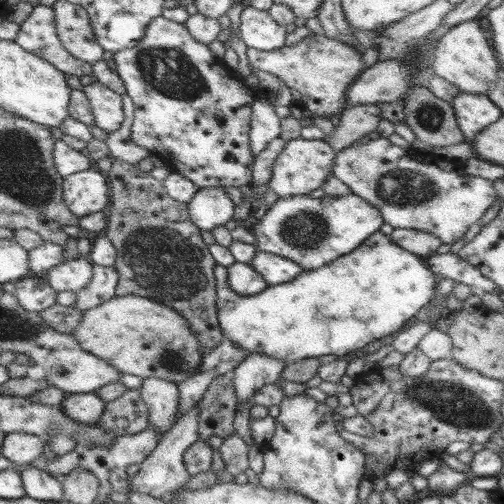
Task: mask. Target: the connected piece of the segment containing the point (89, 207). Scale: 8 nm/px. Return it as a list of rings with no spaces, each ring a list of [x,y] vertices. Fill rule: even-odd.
[[[88,169],[65,176],[62,181],[62,196],[66,208],[77,217],[106,210],[111,193],[103,172]]]

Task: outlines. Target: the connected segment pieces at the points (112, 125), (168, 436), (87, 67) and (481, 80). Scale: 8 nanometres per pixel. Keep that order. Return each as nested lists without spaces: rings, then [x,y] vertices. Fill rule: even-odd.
[[[97,80],[83,86],[82,90],[90,101],[95,119],[94,125],[102,128],[106,133],[117,131],[126,120],[123,109],[124,98],[120,93],[112,91]]]
[[[196,402],[188,412],[184,412],[182,418],[179,418],[178,421],[172,424],[170,431],[166,431],[162,435],[162,438],[147,459],[141,462],[138,474],[129,479],[131,488],[126,492],[127,495],[130,492],[136,491],[157,499],[165,499],[167,495],[184,487],[191,480],[191,475],[187,472],[184,465],[183,455],[190,445],[200,439],[200,432],[198,432],[198,409],[200,409],[200,404]]]
[[[34,7],[28,19],[19,28],[15,42],[27,52],[46,60],[64,74],[78,77],[93,75],[92,65],[72,57],[68,50],[64,49],[58,38],[52,7]]]
[[[476,19],[455,25],[441,38],[433,52],[431,64],[434,75],[440,76],[456,85],[460,92],[466,94],[486,94],[498,78],[498,70],[503,67],[496,58],[493,48],[488,45],[484,31]]]

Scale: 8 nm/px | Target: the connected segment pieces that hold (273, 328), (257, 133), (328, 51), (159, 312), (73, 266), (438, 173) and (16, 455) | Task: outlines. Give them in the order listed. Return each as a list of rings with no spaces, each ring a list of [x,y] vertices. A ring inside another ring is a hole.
[[[376,231],[357,249],[342,255],[339,259],[321,268],[305,271],[285,283],[268,285],[262,292],[240,295],[228,285],[226,267],[214,268],[216,282],[216,306],[218,322],[225,336],[230,338],[240,350],[250,354],[266,354],[286,365],[304,358],[318,358],[326,354],[344,357],[352,350],[364,348],[366,344],[400,328],[415,317],[420,308],[428,306],[438,276],[432,273],[423,260],[392,242],[391,237]]]
[[[254,96],[252,117],[250,120],[250,148],[254,158],[258,156],[269,142],[279,137],[281,119],[275,114],[275,107],[268,100]]]
[[[312,34],[295,46],[284,46],[277,50],[266,51],[248,47],[248,62],[252,71],[244,79],[246,85],[257,89],[259,79],[254,74],[253,68],[270,72],[282,79],[290,90],[298,90],[302,94],[302,101],[299,104],[310,110],[311,120],[314,117],[329,120],[331,116],[341,116],[347,107],[348,88],[356,82],[362,71],[367,70],[363,53],[363,49],[351,48],[347,44],[320,34]]]
[[[116,295],[81,313],[81,318],[72,334],[76,342],[118,372],[140,378],[162,378],[178,384],[192,377],[202,363],[204,354],[188,320],[173,308],[143,296]]]
[[[80,256],[78,259],[70,260],[50,268],[44,274],[43,279],[58,293],[62,290],[72,290],[72,292],[82,290],[88,285],[92,277],[92,268],[88,262],[88,257]]]
[[[389,139],[352,143],[337,152],[332,175],[350,187],[350,191],[372,204],[393,228],[410,228],[440,238],[442,244],[464,239],[468,228],[476,224],[498,199],[492,181],[464,171],[464,162],[442,162],[434,154],[424,154],[410,146],[401,148]]]
[[[10,432],[5,435],[1,454],[20,466],[28,466],[42,455],[43,440],[26,432]]]

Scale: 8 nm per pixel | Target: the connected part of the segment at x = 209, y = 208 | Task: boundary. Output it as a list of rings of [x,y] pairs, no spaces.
[[[222,186],[199,188],[187,204],[190,220],[200,230],[212,230],[224,226],[234,218],[234,203]]]

